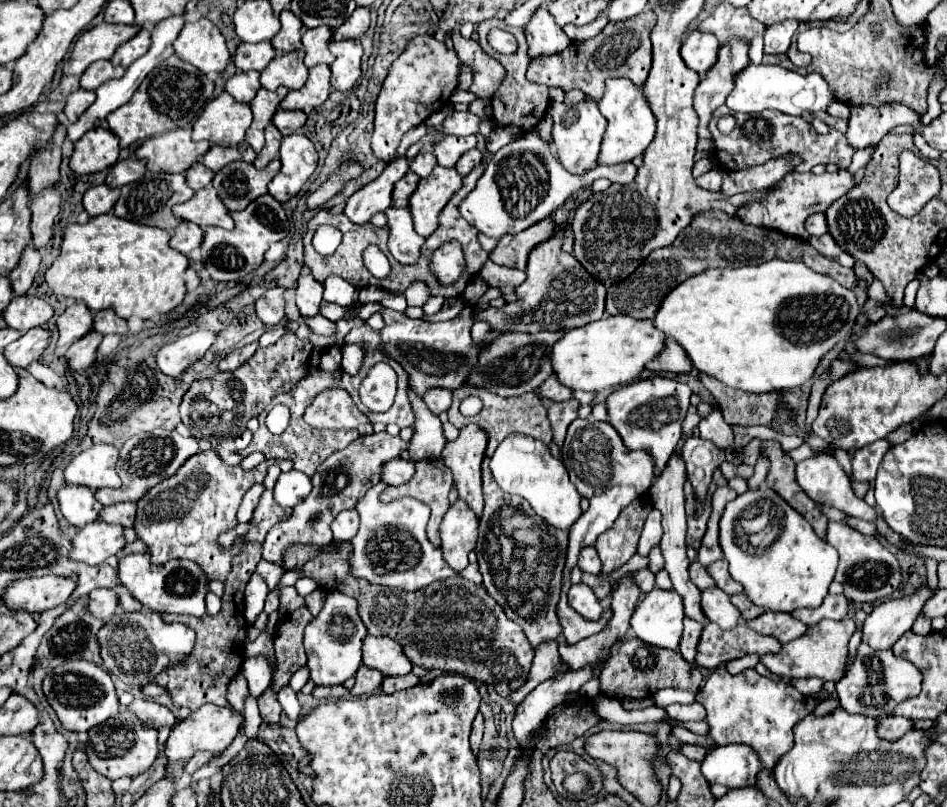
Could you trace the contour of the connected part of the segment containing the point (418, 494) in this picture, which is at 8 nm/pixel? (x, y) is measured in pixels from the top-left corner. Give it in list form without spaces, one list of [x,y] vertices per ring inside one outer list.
[[[419,460],[415,464],[415,474],[413,478],[399,486],[399,488],[385,488],[385,492],[381,494],[381,500],[389,502],[395,500],[397,496],[413,496],[417,500],[423,500],[429,508],[431,508],[431,520],[427,526],[427,538],[431,544],[439,546],[439,524],[449,508],[449,500],[447,494],[453,486],[453,478],[449,468],[439,468],[435,466],[431,460]]]

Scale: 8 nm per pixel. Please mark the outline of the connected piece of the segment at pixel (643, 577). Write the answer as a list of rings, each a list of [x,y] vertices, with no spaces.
[[[649,568],[647,570],[637,570],[637,572],[633,572],[633,576],[635,576],[635,582],[637,582],[637,586],[641,588],[643,594],[647,594],[655,588],[655,576]]]

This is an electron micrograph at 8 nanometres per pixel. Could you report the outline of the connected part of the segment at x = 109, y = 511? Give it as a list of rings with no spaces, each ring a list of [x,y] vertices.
[[[121,502],[121,504],[113,504],[107,506],[101,512],[101,520],[109,522],[109,524],[121,524],[125,528],[133,528],[135,524],[135,514],[137,514],[137,504],[129,504],[129,502]]]

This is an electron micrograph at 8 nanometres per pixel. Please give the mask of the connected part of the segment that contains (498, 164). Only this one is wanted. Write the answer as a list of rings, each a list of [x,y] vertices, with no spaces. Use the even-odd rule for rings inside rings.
[[[533,128],[523,139],[507,144],[491,156],[477,186],[459,204],[459,212],[485,236],[501,238],[505,234],[517,234],[541,222],[545,216],[553,214],[569,196],[576,195],[582,198],[580,204],[585,204],[585,200],[594,194],[592,183],[596,179],[607,178],[615,184],[631,184],[635,180],[635,174],[637,168],[631,162],[615,166],[598,165],[582,175],[569,174],[565,168],[561,168],[555,154],[551,154],[549,142],[542,140]]]

